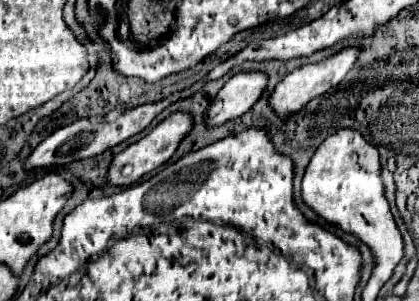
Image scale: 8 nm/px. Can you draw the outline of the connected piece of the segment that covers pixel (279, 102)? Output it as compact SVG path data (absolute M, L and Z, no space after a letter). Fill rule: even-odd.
M343 48L341 52L329 56L329 58L321 60L321 62L305 64L305 66L293 70L291 74L287 74L287 76L275 86L275 90L273 90L271 98L269 98L269 100L271 100L271 106L273 106L275 112L279 112L279 116L283 116L283 118L287 118L291 112L301 110L311 98L325 94L331 86L337 86L337 84L345 78L345 74L351 70L351 66L357 62L359 54L361 54L359 48Z

